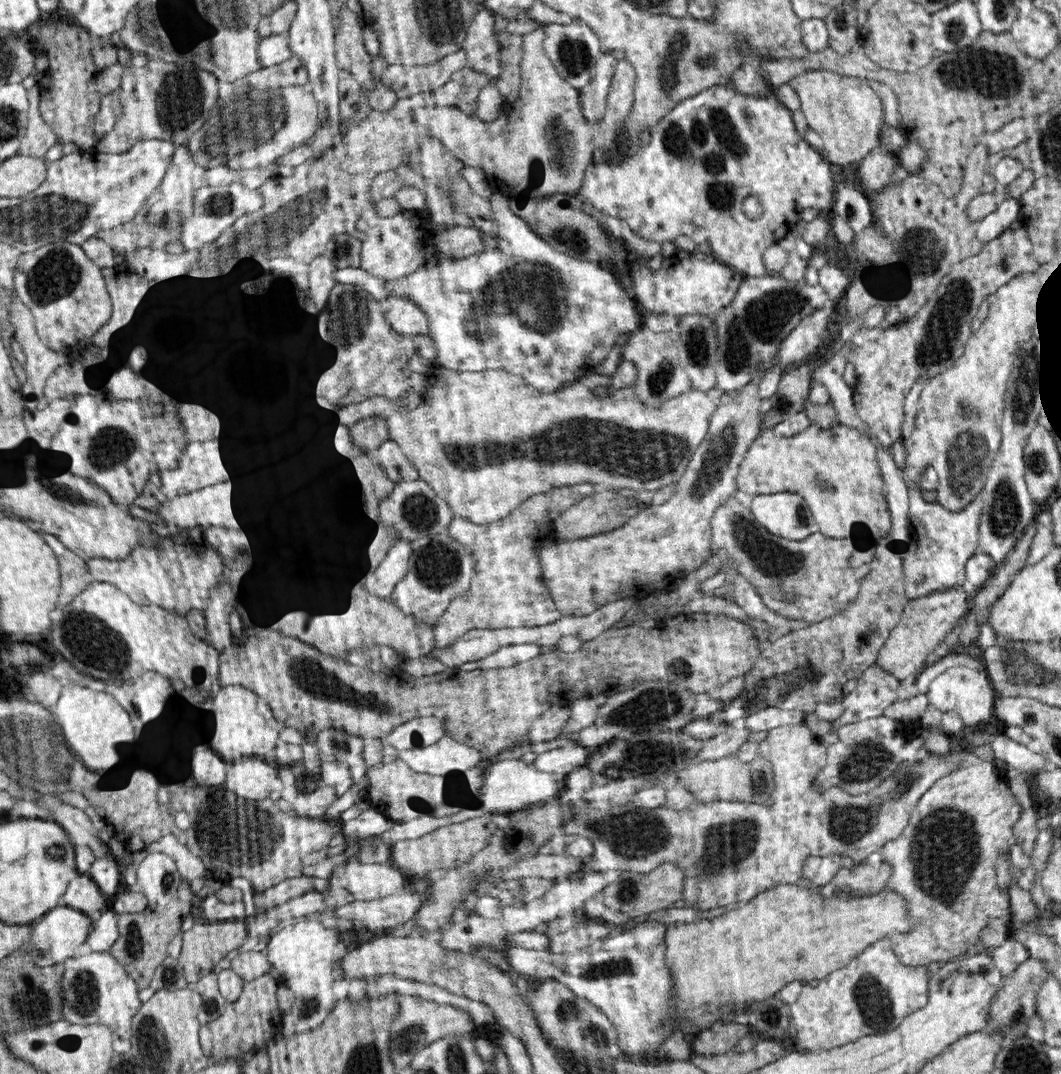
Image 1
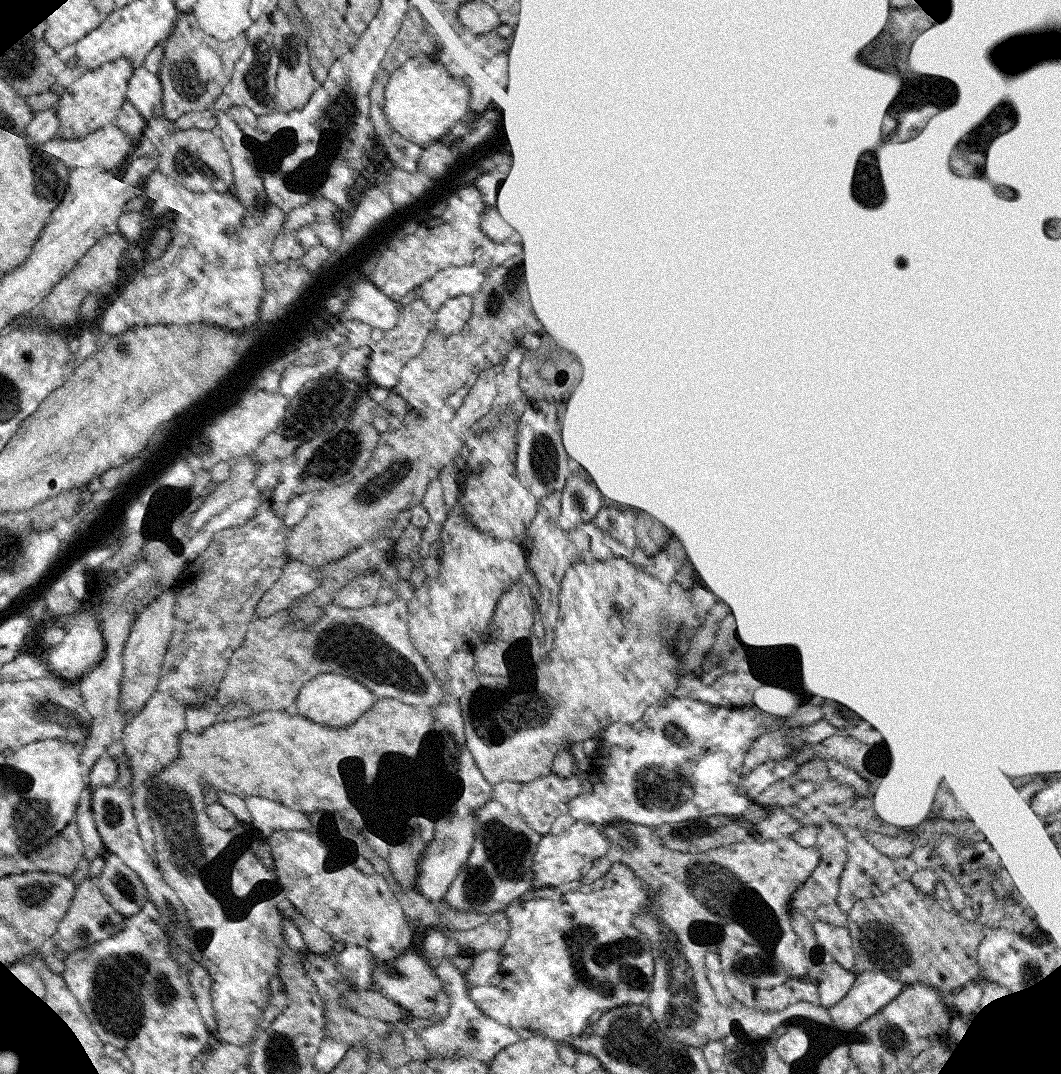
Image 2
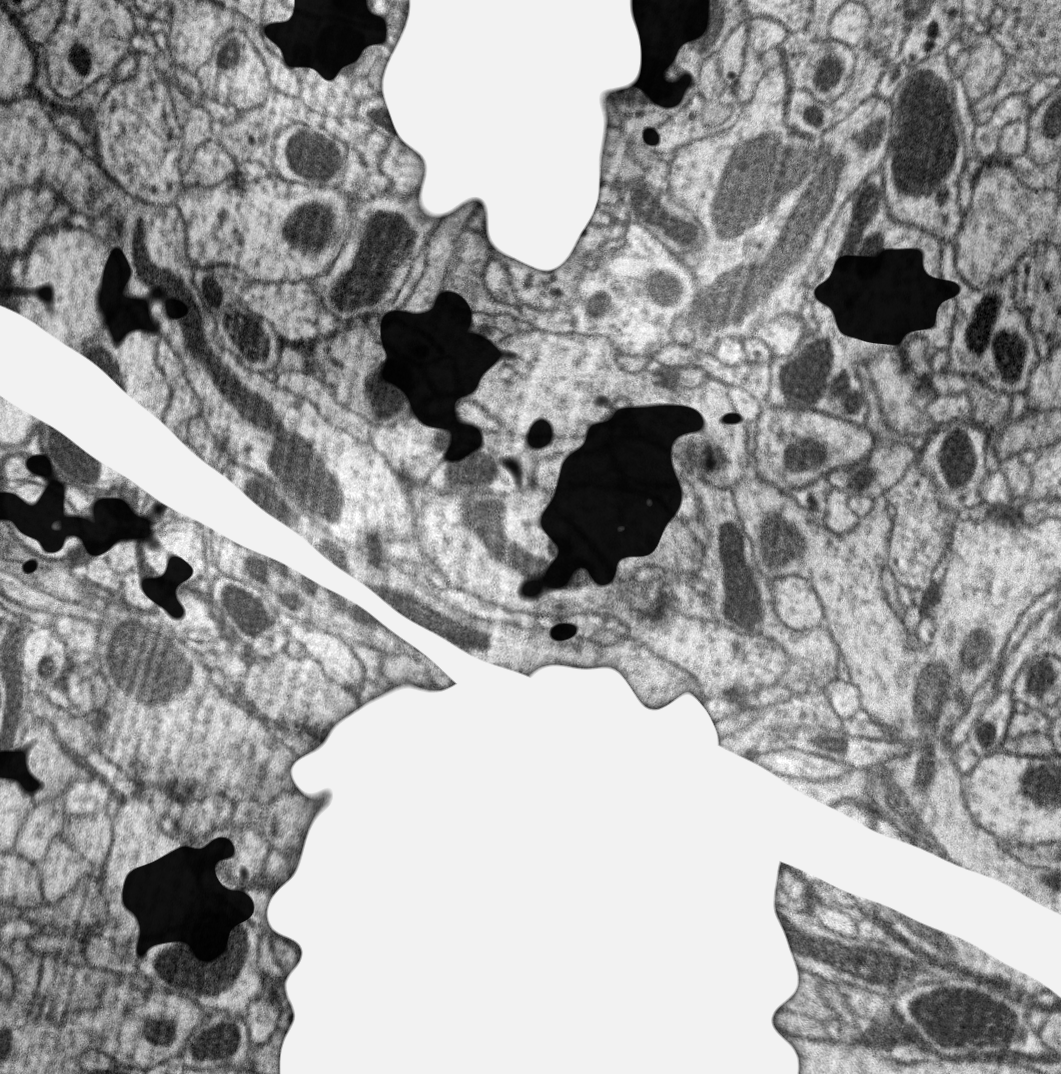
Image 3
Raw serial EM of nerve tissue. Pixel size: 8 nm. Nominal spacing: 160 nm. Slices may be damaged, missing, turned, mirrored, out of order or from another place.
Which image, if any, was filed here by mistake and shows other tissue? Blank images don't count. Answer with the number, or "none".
none

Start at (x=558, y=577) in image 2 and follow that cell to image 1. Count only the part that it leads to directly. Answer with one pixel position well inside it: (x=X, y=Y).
(x=505, y=595)

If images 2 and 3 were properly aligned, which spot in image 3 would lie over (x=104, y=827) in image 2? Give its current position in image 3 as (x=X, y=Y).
(x=995, y=725)

